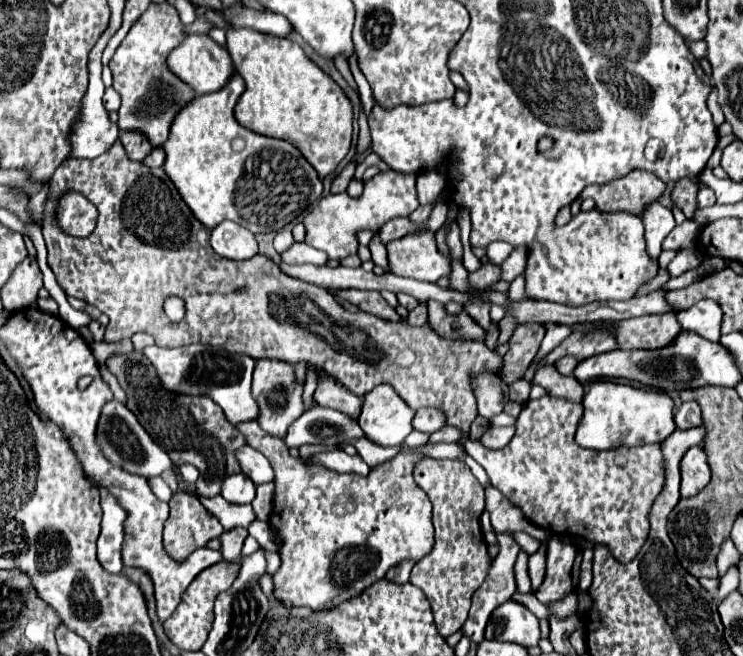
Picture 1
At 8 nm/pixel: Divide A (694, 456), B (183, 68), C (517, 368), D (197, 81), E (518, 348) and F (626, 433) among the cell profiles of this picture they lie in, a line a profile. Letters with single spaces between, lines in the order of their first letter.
A
B D
C E
F

